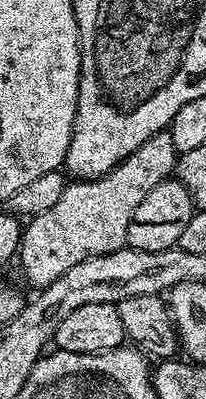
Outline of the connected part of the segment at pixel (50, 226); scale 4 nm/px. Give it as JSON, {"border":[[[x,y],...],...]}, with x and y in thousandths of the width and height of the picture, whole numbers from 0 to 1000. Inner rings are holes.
{"border":[[[786,331],[733,341],[714,361],[694,361],[631,396],[602,396],[539,431],[519,431],[495,446],[422,446],[354,451],[320,464],[306,491],[228,531],[189,531],[189,541],[136,549],[117,559],[102,581],[102,622],[92,629],[92,659],[121,684],[131,704],[160,722],[243,717],[325,672],[359,662],[388,662],[398,652],[442,652],[442,642],[500,642],[563,627],[612,624],[617,561],[636,561],[636,541],[655,541],[655,521],[772,461],[791,449],[845,434],[864,401],[859,373],[816,331]]]}

